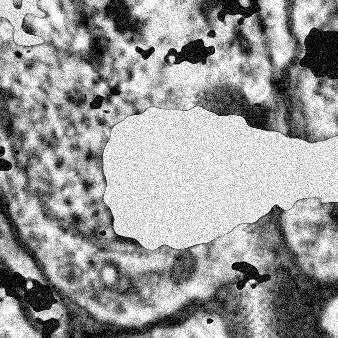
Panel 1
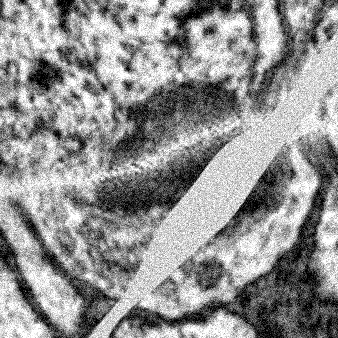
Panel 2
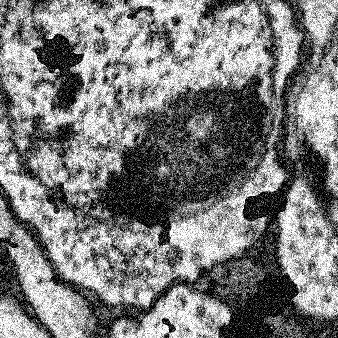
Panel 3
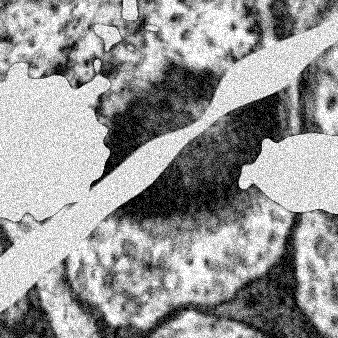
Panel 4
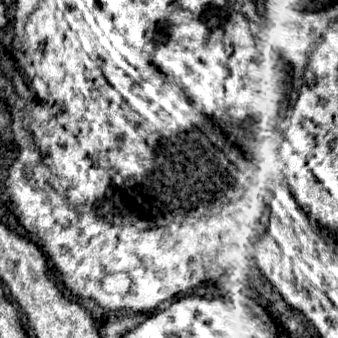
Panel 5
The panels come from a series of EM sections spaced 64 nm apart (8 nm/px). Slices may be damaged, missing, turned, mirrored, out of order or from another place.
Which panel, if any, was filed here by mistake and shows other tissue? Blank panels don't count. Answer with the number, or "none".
none

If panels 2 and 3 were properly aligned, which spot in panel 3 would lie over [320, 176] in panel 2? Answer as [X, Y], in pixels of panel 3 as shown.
[292, 172]

